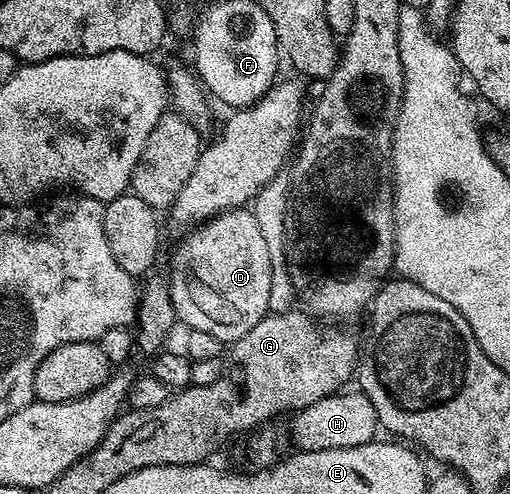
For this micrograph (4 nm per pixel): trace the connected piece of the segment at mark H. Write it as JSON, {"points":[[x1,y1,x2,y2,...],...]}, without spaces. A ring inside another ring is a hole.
{"points":[[335,392,330,397,319,399,319,403,311,403,311,407,303,407,292,414,293,441,297,444,294,446,300,452,359,447,378,436,378,406,374,404,371,397,369,402,369,397,365,393,345,392]]}

